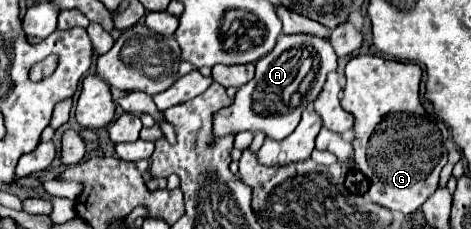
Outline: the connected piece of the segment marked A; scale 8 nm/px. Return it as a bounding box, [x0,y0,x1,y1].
[213,36,337,140]

